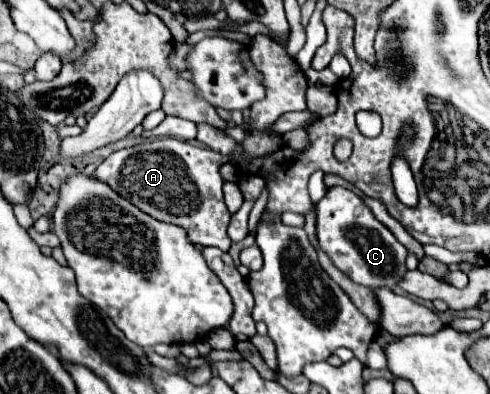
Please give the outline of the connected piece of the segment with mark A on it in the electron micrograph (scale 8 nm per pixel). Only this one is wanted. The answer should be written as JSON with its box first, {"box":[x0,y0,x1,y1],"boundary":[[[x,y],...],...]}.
{"box":[93,137,231,251],"boundary":[[[165,137],[111,153],[95,169],[93,177],[107,183],[115,193],[153,219],[183,227],[191,243],[203,247],[213,245],[221,251],[229,251],[231,239],[227,235],[227,223],[231,213],[225,201],[221,201],[223,179],[219,175],[219,165],[227,161],[227,157],[207,147],[195,147],[185,141]]]}

